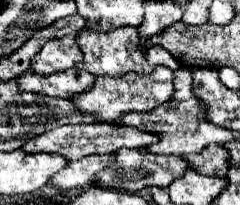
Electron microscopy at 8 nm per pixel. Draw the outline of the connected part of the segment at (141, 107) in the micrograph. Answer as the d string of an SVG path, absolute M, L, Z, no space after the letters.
M130 73L130 75L124 75L124 77L96 77L94 85L84 91L84 93L78 93L72 99L74 107L84 113L84 115L90 115L94 117L96 121L116 121L118 117L126 115L126 113L144 113L144 111L152 111L154 107L170 101L174 93L174 83L172 83L172 73L170 73L170 89L162 89L162 75L154 73L152 77L148 75L136 75L136 73Z

